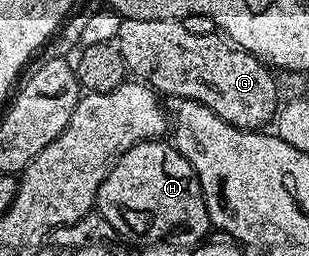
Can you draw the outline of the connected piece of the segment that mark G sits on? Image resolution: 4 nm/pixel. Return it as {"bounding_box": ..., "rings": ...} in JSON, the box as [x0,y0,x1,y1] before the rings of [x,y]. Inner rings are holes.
{"bounding_box":[116,19,280,131],"rings":[[[123,19],[116,36],[116,46],[120,57],[124,57],[127,72],[135,80],[153,87],[155,92],[163,96],[183,95],[197,99],[199,103],[215,111],[221,119],[242,131],[262,131],[269,128],[266,127],[269,123],[271,126],[275,122],[280,110],[275,72],[262,60],[234,46],[221,34],[193,35],[176,19]]]}

